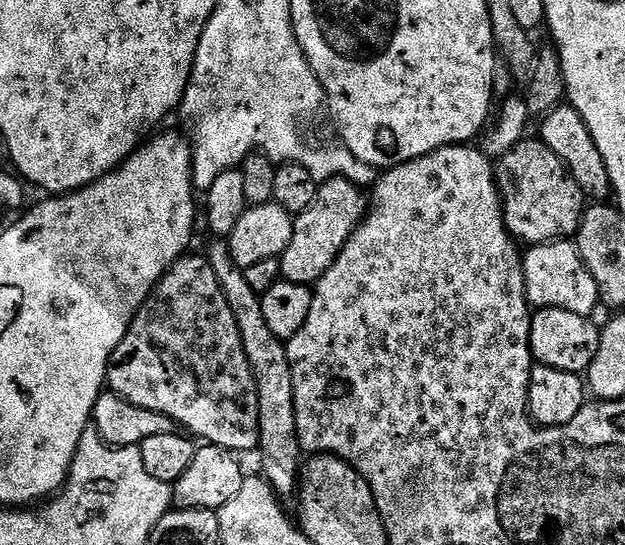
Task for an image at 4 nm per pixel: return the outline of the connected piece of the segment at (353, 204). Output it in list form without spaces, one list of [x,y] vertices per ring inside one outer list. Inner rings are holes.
[[[325,179],[319,184],[313,203],[301,215],[295,216],[290,245],[286,245],[279,258],[280,273],[287,282],[315,285],[326,269],[334,265],[348,238],[360,228],[370,210],[369,196],[355,186],[359,187],[350,179]]]

